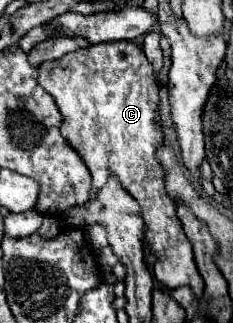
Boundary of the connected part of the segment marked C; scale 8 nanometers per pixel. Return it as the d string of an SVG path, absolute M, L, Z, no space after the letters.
M119 40L119 42L93 44L93 46L89 46L89 48L79 48L79 50L75 50L75 52L69 52L69 54L65 54L65 56L57 58L57 60L43 62L43 64L39 66L39 84L55 98L55 102L57 102L61 114L63 114L61 134L63 134L65 140L69 140L69 144L81 154L81 158L85 160L87 168L91 170L91 176L93 176L91 198L93 198L93 194L107 182L109 174L115 172L117 178L119 178L119 182L125 186L125 190L129 190L129 194L141 204L141 216L143 216L143 220L145 220L145 242L151 246L153 254L159 258L159 260L155 262L155 276L157 276L157 280L159 280L165 288L169 288L169 290L179 288L179 286L191 286L195 296L200 300L203 297L204 281L203 278L201 278L201 274L199 274L199 270L197 270L197 266L195 266L195 258L193 258L191 244L189 244L189 240L187 240L187 236L185 236L185 232L183 232L183 226L181 226L181 222L179 222L179 218L177 218L177 214L175 214L173 198L169 198L169 194L165 194L165 172L161 170L161 162L157 162L157 156L155 156L157 146L161 146L161 142L163 142L163 132L161 132L161 124L159 124L159 94L157 94L157 82L155 82L155 76L153 76L153 66L147 62L143 50L141 50L133 40L129 40L129 42Z

